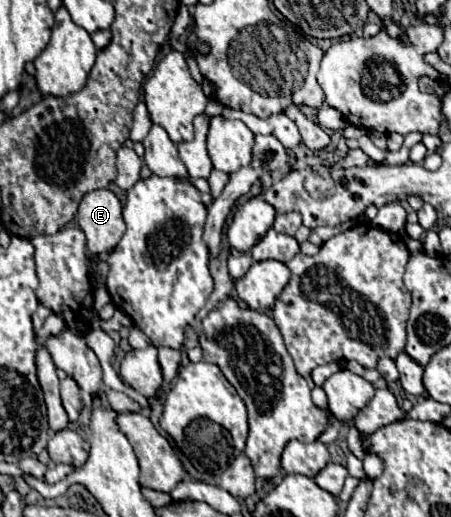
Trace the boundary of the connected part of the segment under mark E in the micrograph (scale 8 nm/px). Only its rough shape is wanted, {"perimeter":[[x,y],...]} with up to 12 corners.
{"perimeter":[[109,189],[83,195],[77,221],[89,253],[111,251],[125,233]]}

